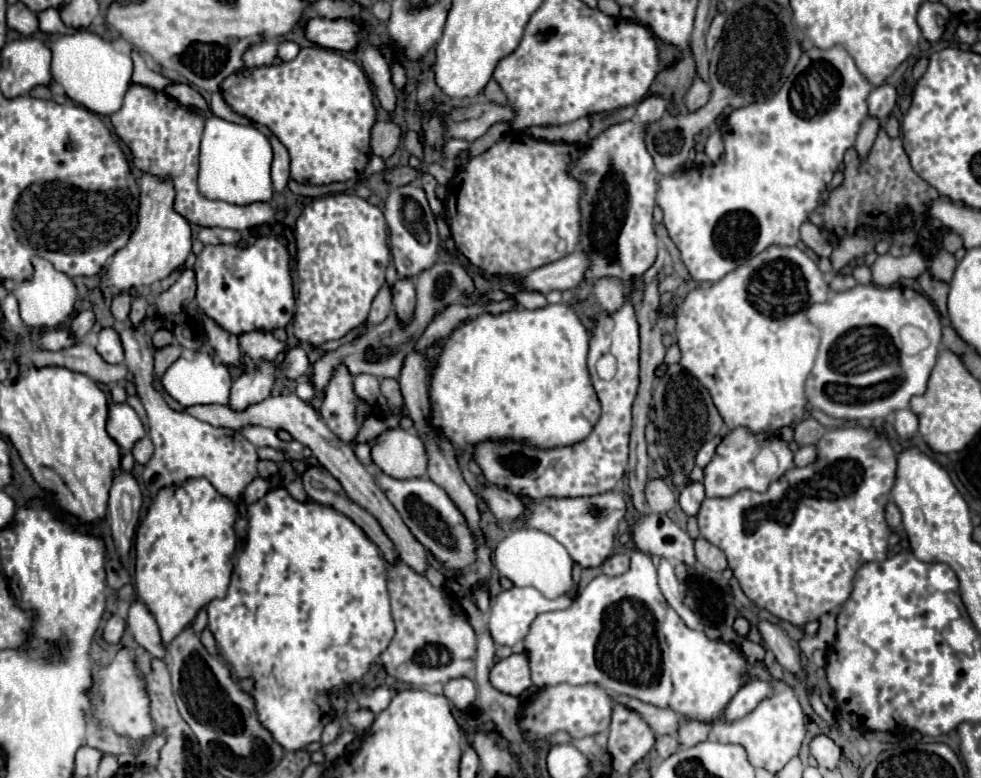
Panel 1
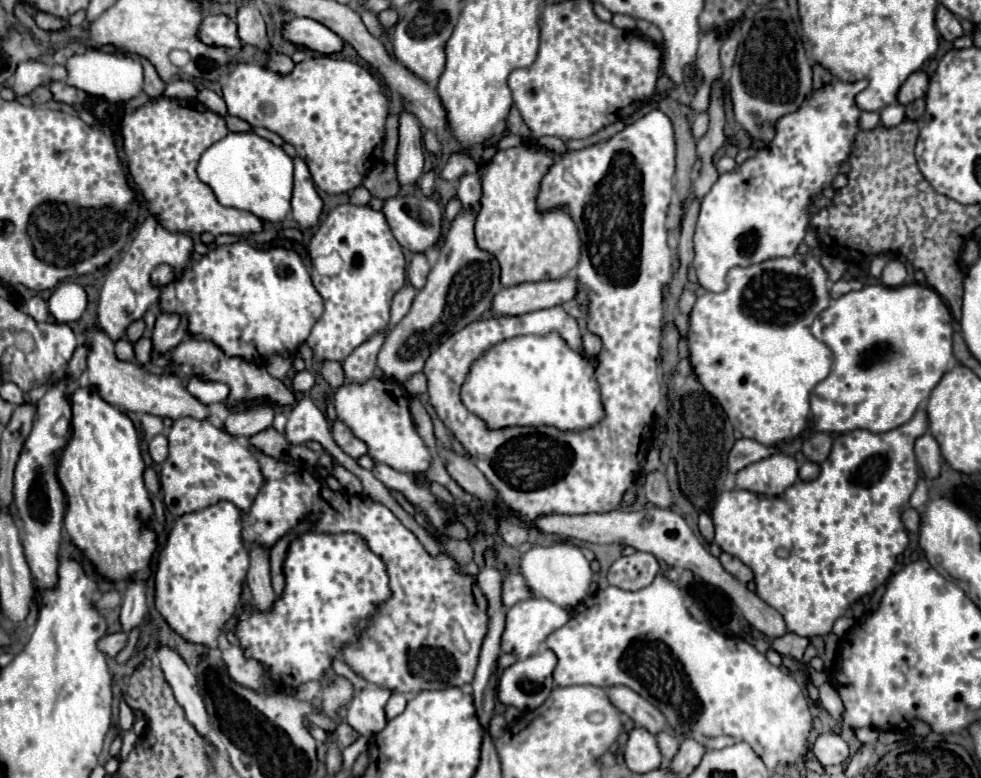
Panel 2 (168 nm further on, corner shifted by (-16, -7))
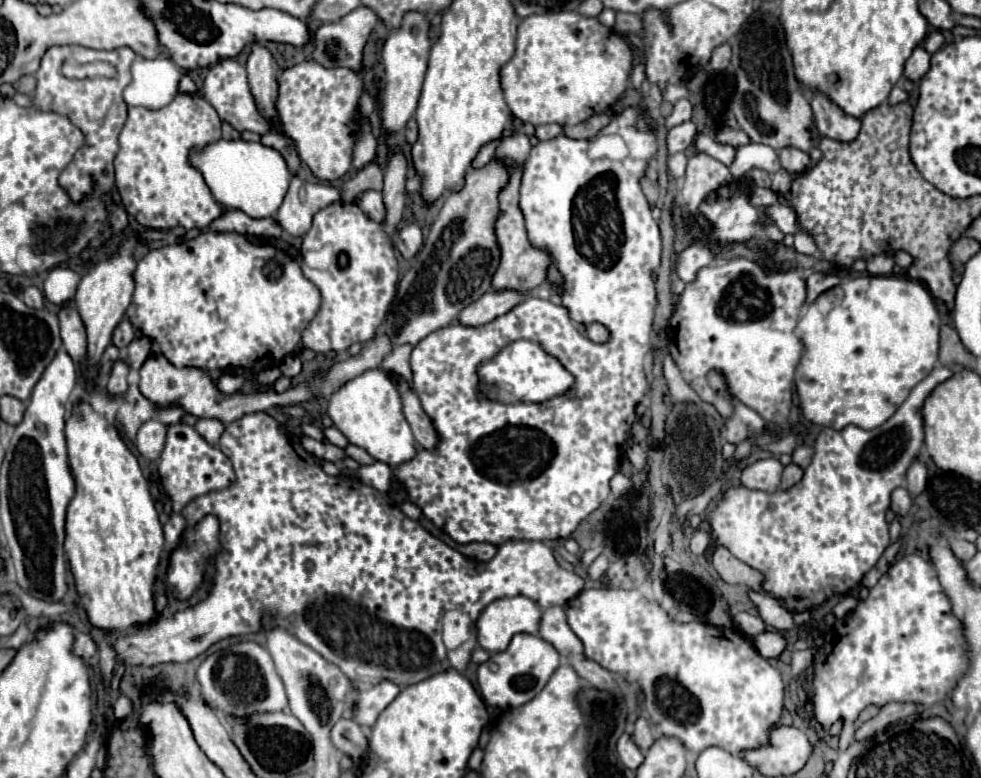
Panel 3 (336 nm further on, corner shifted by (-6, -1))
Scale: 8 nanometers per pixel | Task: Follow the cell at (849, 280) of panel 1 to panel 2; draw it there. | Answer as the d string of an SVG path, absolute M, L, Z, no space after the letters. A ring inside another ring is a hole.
M838 280L830 286L830 296L832 298L840 298L842 294L848 294L852 290L860 290L862 282L860 280Z

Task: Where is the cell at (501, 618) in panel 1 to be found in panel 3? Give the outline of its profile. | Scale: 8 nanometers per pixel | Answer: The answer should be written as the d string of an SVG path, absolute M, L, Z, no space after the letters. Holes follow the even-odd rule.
M526 596L494 600L476 622L478 644L492 654L502 652L512 642L512 636L538 634L540 618L540 606Z

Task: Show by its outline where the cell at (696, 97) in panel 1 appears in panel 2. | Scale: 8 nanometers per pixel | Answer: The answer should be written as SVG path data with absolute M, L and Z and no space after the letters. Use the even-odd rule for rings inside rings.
M702 112L702 114L694 116L692 118L692 124L690 124L690 130L692 130L694 140L700 140L706 134L706 130L708 130L708 114Z

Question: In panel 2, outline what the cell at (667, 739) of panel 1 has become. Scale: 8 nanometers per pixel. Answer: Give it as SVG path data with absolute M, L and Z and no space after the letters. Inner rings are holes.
M666 730L664 732L658 732L656 734L656 740L658 740L658 744L660 744L660 754L662 754L662 758L664 760L672 760L674 758L674 754L676 754L676 750L678 750L678 740L672 736L672 734L668 734Z

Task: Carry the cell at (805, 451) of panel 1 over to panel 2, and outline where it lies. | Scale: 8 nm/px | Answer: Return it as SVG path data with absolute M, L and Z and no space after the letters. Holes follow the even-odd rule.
M804 462L800 466L800 470L798 470L798 476L800 476L800 480L814 480L818 476L818 472L820 472L820 466L818 464Z

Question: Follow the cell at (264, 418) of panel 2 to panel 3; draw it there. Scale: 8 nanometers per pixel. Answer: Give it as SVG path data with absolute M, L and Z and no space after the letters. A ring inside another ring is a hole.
M202 418L202 420L196 422L194 428L196 428L196 430L198 430L198 432L208 440L208 442L218 444L218 438L222 436L226 424L220 422L220 420L216 420L216 418Z

